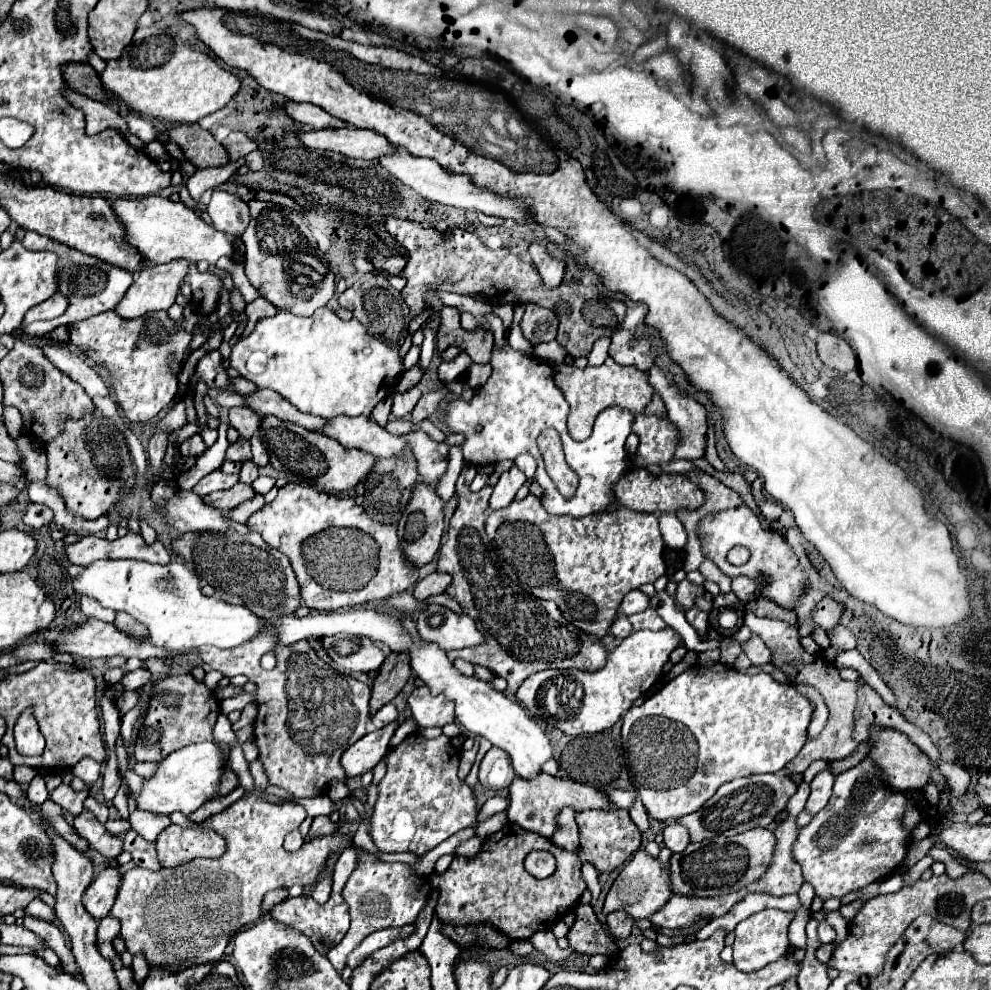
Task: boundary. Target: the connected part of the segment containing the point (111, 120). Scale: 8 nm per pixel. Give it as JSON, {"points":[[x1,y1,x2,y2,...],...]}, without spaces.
{"points":[[69,87,65,89,65,93,67,93,65,97,69,99,69,103,85,113,85,117,87,117,87,133,89,133,89,135,95,135,95,133,99,133,99,131,103,131,103,129,115,129,115,131,119,131,133,147,137,147,137,149,143,149,143,147,145,147,145,143,143,143,137,135,129,133,125,119,123,119,111,105,101,103,101,101,95,101,95,99,89,99,89,97,81,95,81,93,75,93,75,91,69,89]]}

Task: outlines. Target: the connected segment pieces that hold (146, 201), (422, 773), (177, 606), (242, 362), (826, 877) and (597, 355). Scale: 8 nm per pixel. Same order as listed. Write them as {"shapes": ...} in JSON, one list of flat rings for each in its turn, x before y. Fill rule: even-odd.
{"shapes":[[[147,195,141,199,113,199,111,207,125,229,125,241,135,247,141,255,141,261,149,261,153,265,169,263,175,259,187,261,209,261,217,263,223,255,233,255,233,247,225,233,207,225,193,209,187,209,181,201,173,203,159,195]],[[411,733,403,743,399,743,395,749,389,751,385,761,387,761,387,773,385,773,383,781,379,783,379,799,373,809,373,817,371,817,371,839,379,851,383,851,383,853,409,851,413,855,423,855,461,829,475,827,475,833,481,839,487,839,489,835,497,833,507,823,505,811,495,813,483,821,477,819,477,815,479,815,477,795,467,783,461,783,457,777,459,751,451,745,449,737,439,735,435,739,427,739,421,733]],[[99,559,83,567,81,575,73,579,73,589,79,595,87,595,97,599,103,607,125,611,133,615,137,621,147,625,151,643,155,647,163,647,177,653,187,653,189,649,197,649,203,645,215,645,219,649,231,649,241,643,251,641,257,637,265,625,269,625,267,619,257,617,243,605,229,605,215,597,205,597,199,587,199,577,181,561,167,563,167,565,153,565,147,561,135,561,135,559]],[[327,307,317,309,311,317,279,311,273,317,261,319,247,337,233,345,229,363,243,379,253,381,257,387,273,389,299,411,323,419,337,417,339,413,349,417,369,415,371,409,389,395,389,385,393,385,403,369,403,363,399,361,399,349,391,349,383,341,371,337,357,319,343,321]],[[867,757,859,765,847,769,845,773,835,777,835,787,833,795,827,803,827,807,817,813,807,827,803,827,793,843,793,859,795,863,801,865,803,879,813,885,815,895,823,901,833,899,833,897,843,897,851,891,857,891,881,877,891,875,897,865,905,859,907,855,907,833,901,825,903,811,907,809,909,801,903,793,895,791,885,783,885,775,873,765,873,761],[865,839,871,839,869,845,861,845]],[[601,337,595,341,591,353,587,355,589,365,601,365,607,359,607,345,609,345,609,337]]]}

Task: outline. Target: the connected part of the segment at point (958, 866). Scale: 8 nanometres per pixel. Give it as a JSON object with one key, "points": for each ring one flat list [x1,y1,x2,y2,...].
{"points":[[931,847,929,855,931,855,931,857,935,857,935,859,939,859,939,861,943,861,943,863,945,863,945,867,947,867,947,871,945,871,945,873,947,873,949,877,953,877,953,879,961,877,963,873,971,873,971,871,973,871,969,865,965,865,965,863,957,861,957,859,955,859,955,857,951,857,947,851,941,851,941,849,937,849,937,847]]}

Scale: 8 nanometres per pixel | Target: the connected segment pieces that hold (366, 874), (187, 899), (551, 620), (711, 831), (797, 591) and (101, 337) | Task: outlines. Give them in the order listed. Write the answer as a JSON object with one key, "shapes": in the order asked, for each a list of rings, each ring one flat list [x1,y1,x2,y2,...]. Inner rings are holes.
{"shapes":[[[363,853,357,861,355,871,351,873,343,887,343,899,349,905,351,913,351,927,347,931,347,937,327,953,331,965,337,971,341,971,345,967,347,955,363,941,365,935,371,935,375,929,403,927,407,923,413,923,421,907,425,905,429,893,431,893,429,877,413,875,407,863,383,863,375,859,373,853]],[[253,761,249,765,251,775,255,779,255,791,251,791,251,795,245,795,243,799,235,801,231,807,227,807,225,811,209,817,205,823,191,822,186,815,182,813,173,813,169,815,173,824,181,827,211,827,217,833,221,833,221,837,225,839,227,851,217,857,217,859,195,859,189,861,181,867,173,867,173,869,165,869,161,867,159,871,151,871,151,869,143,869,139,867,139,871,127,871,123,873,123,883,117,895,117,901,111,909,111,915,117,917,121,921,121,937,125,939,125,947,131,955,143,953,147,959,149,969,167,969,167,971,181,971,187,967,195,967,195,965,203,965,203,963,215,963,221,959,223,949,227,945,227,941,245,925,255,923,259,919,259,901,263,899,263,895,271,889,279,889,279,887,293,887,293,885,301,885,305,893,309,893,313,889,313,885,321,879,321,873,324,871,327,859,334,853,341,853,350,847,353,842,349,833,335,833,310,840,305,843,305,847,301,847,295,853,289,853,283,848,285,833,289,833,289,829,297,829,301,825,301,821,307,817,305,809,295,803,271,803,264,799,267,777,263,771,261,761]],[[464,466,456,483,458,505,449,521,447,537,441,547,437,561,439,573,449,573,453,577,445,593,453,595,455,601,463,607,463,613,475,619,477,629,483,633,485,643,477,647,455,649,449,653,449,659,457,657,487,667,495,675,507,679,507,689,511,697,517,693,517,687,533,673,545,669,601,669,607,661,607,651,597,639,591,639,587,633,581,633,575,625,565,621,561,611,551,601,541,601,525,593,517,583,513,583,505,571,495,565,497,555,485,535,487,519,487,501,493,487,485,485,481,491,469,491,469,485,478,471,475,466]],[[765,773,765,775,753,775,729,781,717,789,717,793,697,811,691,815,685,815,677,819,679,825,687,827,691,843,711,839,717,835,733,837,739,833,745,833,755,827,767,827,773,823,775,815,785,809,789,797,797,791,797,783,783,775,783,773]],[[739,505,733,509,725,509,725,511,703,517,701,523,697,525,697,535,701,539,703,555,707,559,711,559,723,573,727,573,729,577,735,577,735,575,753,577,761,585,761,595,775,601,777,605,781,605,785,609,795,607,799,595,805,591,805,585,809,583,803,567,799,565,797,555,793,553,793,549,789,547,785,537,781,537,779,533,775,533,771,529,763,529,759,525,757,515,747,505],[735,545,745,545,751,551,751,559,745,565,735,567,727,561,727,553],[763,583,767,583,767,587,763,587]],[[105,311,85,321,77,321,69,327,69,335,79,351,95,365,103,365,109,371,115,401,129,421,149,421,175,399,177,377,167,367,167,357,169,353,175,353,177,361,183,363,187,359,191,335,185,329,177,329,175,321,169,319,165,311,147,313,145,317,131,321,113,315,113,311]]]}

